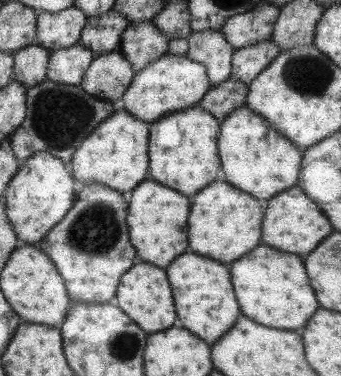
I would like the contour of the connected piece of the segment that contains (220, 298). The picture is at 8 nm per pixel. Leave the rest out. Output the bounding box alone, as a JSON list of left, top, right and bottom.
[164,253,241,345]

